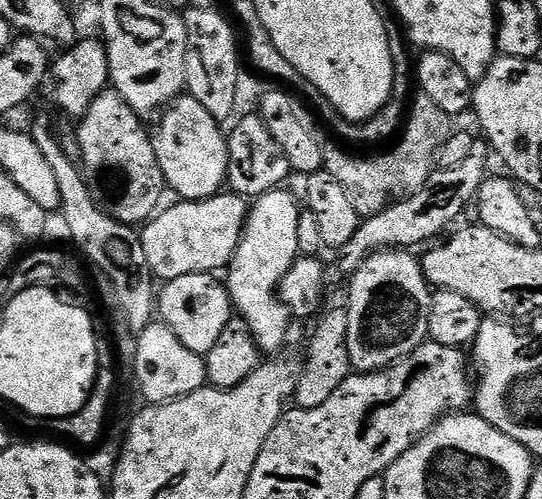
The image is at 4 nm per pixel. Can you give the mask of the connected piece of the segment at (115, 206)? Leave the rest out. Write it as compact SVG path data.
M114 89L102 91L77 123L81 170L86 176L91 196L95 198L95 203L104 213L121 221L126 227L135 227L148 222L164 202L162 199L165 184L161 165L157 165L155 144L149 131L143 128L143 123L144 120L125 101L125 97L121 97L121 93L117 93Z

